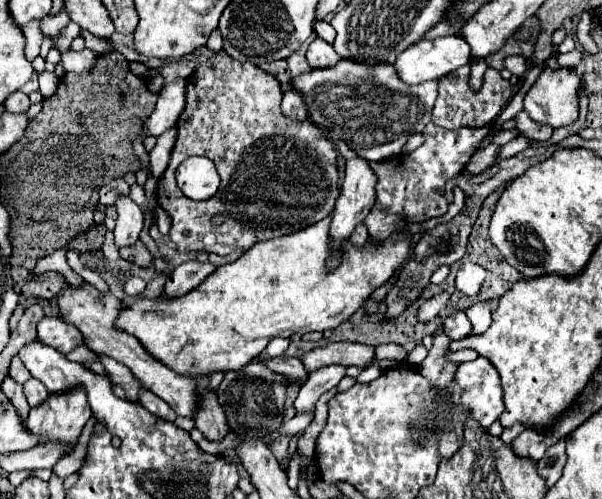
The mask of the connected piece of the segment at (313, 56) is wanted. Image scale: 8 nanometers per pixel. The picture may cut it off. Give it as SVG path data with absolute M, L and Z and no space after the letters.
M315 38L309 44L307 50L307 62L311 68L325 68L325 66L333 66L333 62L339 62L341 56L337 56L337 52L333 50L333 46L329 42L325 42L323 38Z

